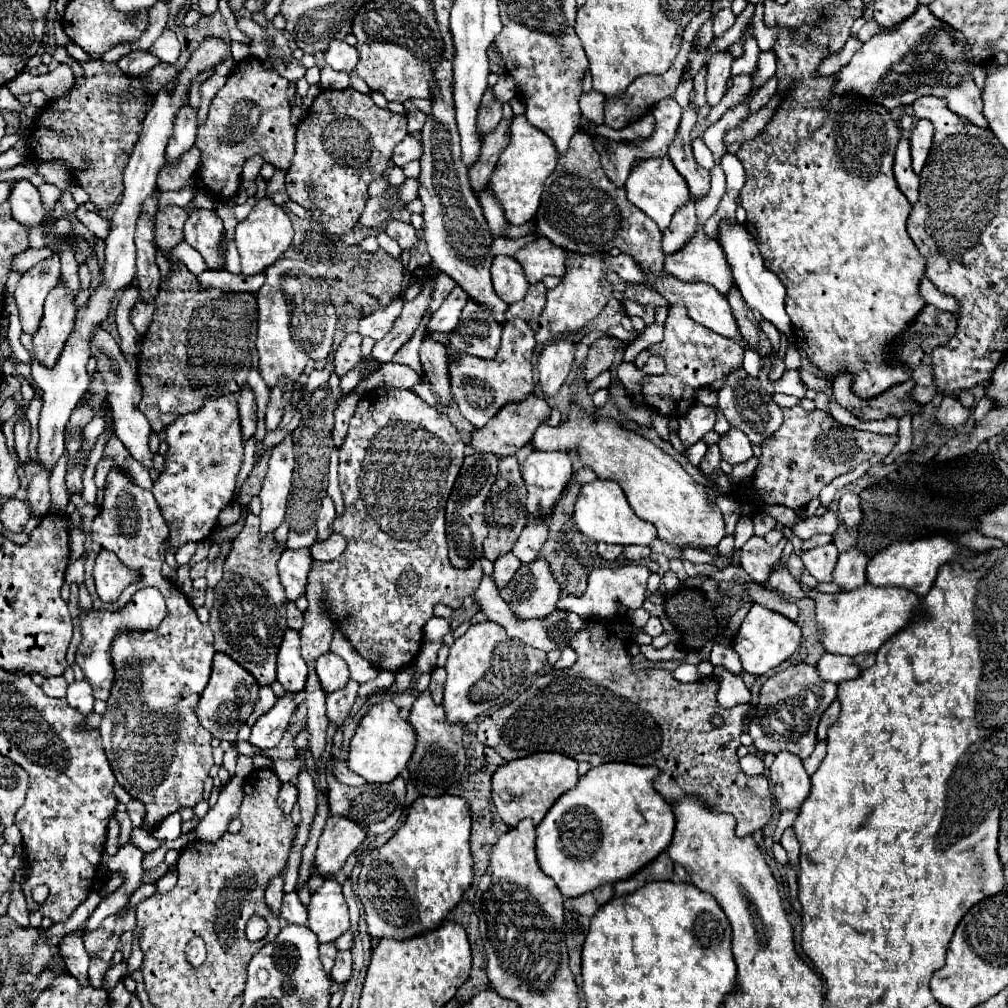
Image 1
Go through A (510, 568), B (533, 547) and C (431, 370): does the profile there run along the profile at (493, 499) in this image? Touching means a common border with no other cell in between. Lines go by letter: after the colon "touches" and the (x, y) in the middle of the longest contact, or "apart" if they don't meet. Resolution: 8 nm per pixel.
A: touches (501, 555)
B: touches (519, 535)
C: apart

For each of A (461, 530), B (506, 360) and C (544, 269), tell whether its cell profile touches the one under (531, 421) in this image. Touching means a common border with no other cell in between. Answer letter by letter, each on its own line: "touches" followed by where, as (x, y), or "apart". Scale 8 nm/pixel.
A: touches (486, 452)
B: touches (501, 408)
C: apart

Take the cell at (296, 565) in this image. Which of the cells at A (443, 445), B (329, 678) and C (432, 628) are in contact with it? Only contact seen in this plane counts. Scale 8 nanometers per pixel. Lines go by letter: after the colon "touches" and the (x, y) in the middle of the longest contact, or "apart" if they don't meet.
A: touches (307, 576)
B: apart
C: apart

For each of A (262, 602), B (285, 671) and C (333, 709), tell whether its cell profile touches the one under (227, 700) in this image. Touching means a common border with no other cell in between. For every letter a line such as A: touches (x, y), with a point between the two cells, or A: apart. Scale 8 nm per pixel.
A: touches (240, 665)
B: apart
C: apart

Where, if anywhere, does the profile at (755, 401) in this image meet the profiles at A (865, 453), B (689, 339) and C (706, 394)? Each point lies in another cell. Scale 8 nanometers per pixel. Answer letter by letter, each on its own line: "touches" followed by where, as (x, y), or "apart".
A: touches (777, 429)
B: touches (730, 370)
C: touches (717, 397)

